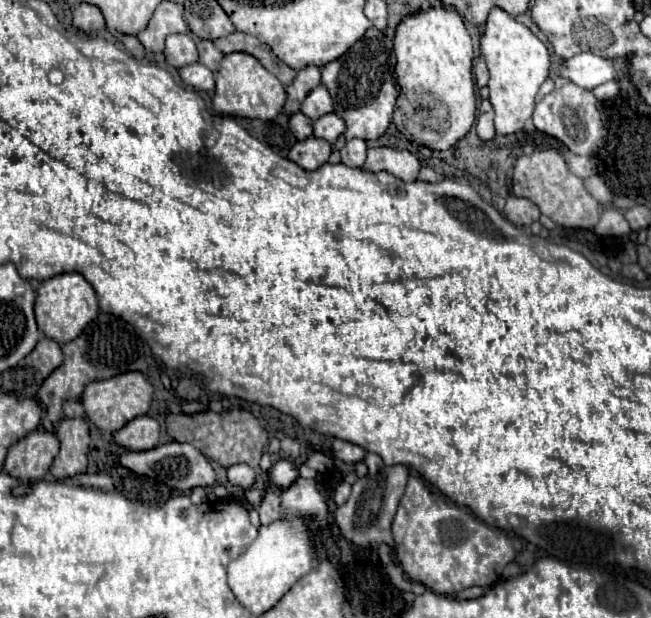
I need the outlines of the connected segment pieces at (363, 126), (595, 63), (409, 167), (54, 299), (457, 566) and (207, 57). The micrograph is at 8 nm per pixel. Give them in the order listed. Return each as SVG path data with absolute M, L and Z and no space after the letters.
M370 28L344 56L322 68L322 84L332 94L334 112L346 120L346 134L340 136L334 148L340 150L342 144L352 138L376 140L386 132L392 122L396 94L400 92L400 86L392 76L394 66L396 56L392 52L392 40L380 30Z
M592 52L576 54L576 56L568 58L560 68L562 78L566 78L586 90L592 90L592 88L612 80L614 72L616 70L614 70L612 60L604 60Z
M368 148L368 158L362 166L362 170L368 172L390 172L396 178L404 182L414 182L420 172L420 160L408 152L408 150L398 150L398 148Z
M78 272L58 274L40 284L36 296L36 322L44 336L56 340L58 344L66 344L74 340L96 316L98 316L98 300L94 288L86 282L86 278Z
M410 476L392 522L396 556L410 580L424 584L436 594L458 594L470 586L492 586L506 564L516 558L504 530L476 522L456 504L430 486L420 476Z
M198 40L196 46L198 46L198 52L200 52L200 64L204 64L212 72L216 72L220 68L224 54L210 40Z

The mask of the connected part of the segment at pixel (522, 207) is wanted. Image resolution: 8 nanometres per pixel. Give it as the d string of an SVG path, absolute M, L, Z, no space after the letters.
M510 196L504 206L504 216L516 226L530 226L540 218L540 210L528 198Z

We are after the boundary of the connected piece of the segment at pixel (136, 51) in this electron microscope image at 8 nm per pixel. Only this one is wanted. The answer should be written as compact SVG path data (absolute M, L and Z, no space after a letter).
M122 36L122 42L124 42L126 50L128 50L136 60L142 60L142 58L146 56L146 52L144 52L144 48L142 48L142 44L138 42L136 36Z

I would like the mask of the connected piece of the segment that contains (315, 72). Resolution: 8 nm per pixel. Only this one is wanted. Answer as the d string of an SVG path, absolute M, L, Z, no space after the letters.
M306 66L298 72L296 80L286 88L288 92L288 100L284 104L284 114L292 116L300 110L300 104L304 102L304 98L316 88L320 86L320 68L318 66Z

